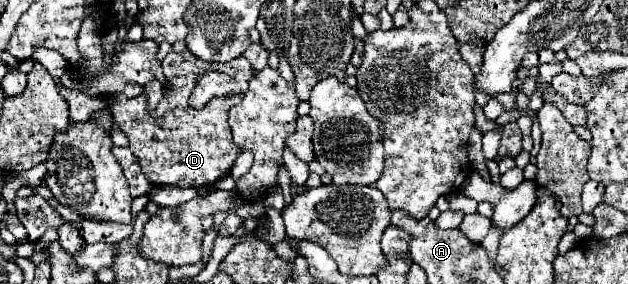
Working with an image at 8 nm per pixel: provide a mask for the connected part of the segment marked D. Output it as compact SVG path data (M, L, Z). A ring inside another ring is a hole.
M170 51L162 61L164 77L168 81L168 89L172 93L164 93L162 101L156 109L148 109L146 99L142 95L134 99L126 99L124 95L110 97L110 109L114 113L116 125L124 131L130 141L132 153L138 157L140 167L148 181L156 187L160 185L174 185L174 187L204 187L212 185L220 177L228 175L240 149L232 141L232 131L228 129L228 111L232 105L238 103L238 97L212 99L204 109L190 109L188 97L194 89L194 81L206 69L218 69L222 73L234 78L245 93L252 78L252 67L244 57L236 57L230 63L210 65L200 61L190 51L174 53Z

